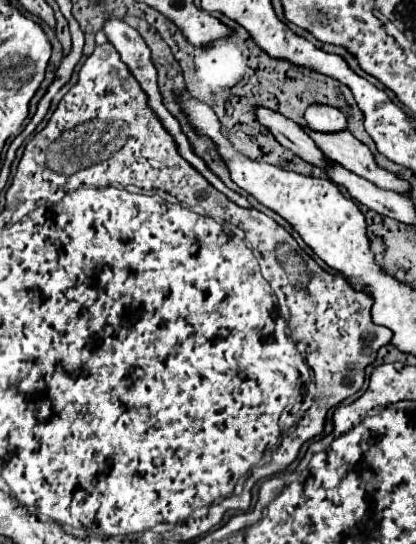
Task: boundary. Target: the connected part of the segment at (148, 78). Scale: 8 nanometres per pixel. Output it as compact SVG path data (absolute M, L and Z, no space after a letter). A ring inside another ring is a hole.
M108 17L106 19L106 23L104 23L104 33L106 33L106 39L114 45L114 49L118 51L118 55L120 55L120 59L122 59L122 63L126 63L126 67L128 67L128 71L138 79L138 83L140 83L140 87L142 87L142 91L146 91L146 95L148 95L148 103L150 103L150 109L156 113L156 117L162 121L162 125L164 125L164 129L172 135L172 139L174 139L174 143L176 143L176 147L178 147L178 153L202 175L202 177L206 177L208 179L208 183L214 187L214 189L218 189L220 193L224 193L232 203L236 203L236 205L240 205L240 207L246 207L246 209L252 209L252 205L248 203L248 199L246 197L242 197L242 195L238 195L238 193L234 193L234 191L230 191L208 167L206 167L206 163L192 151L192 147L190 147L190 143L188 143L188 139L186 139L186 135L182 133L182 129L180 129L180 123L166 111L166 107L162 105L162 95L160 95L160 91L158 91L158 83L156 83L156 69L154 69L154 65L152 65L152 61L150 61L150 49L148 49L148 45L144 43L144 39L140 37L140 33L136 31L136 29L132 29L130 25L126 25L122 19L118 19L118 17Z

